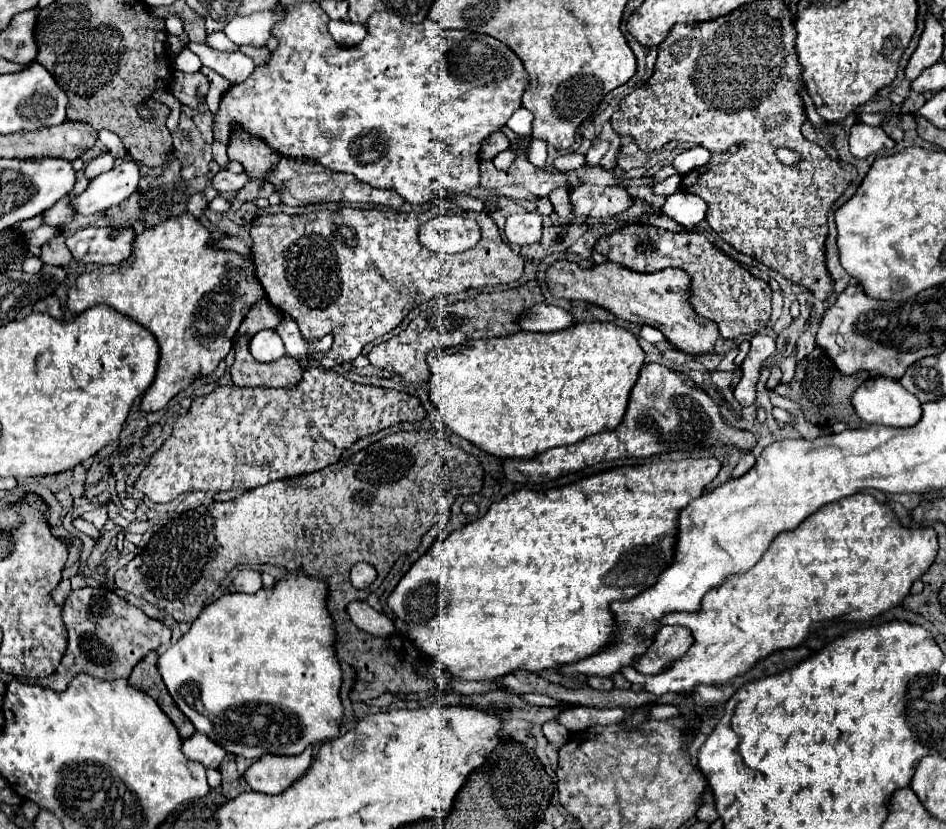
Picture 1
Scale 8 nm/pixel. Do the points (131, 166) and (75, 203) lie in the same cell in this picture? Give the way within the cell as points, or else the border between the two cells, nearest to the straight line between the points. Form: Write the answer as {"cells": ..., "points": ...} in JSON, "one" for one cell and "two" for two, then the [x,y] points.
{"cells":"one","points":[[123,179]]}

